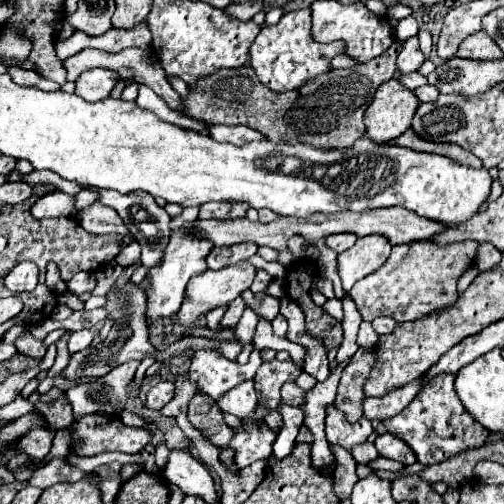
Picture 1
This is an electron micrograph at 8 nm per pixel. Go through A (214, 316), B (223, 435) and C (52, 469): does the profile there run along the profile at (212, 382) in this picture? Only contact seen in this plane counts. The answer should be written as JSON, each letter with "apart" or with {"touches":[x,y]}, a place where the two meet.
{"A":"apart","B":{"touches":[209,395]},"C":"apart"}

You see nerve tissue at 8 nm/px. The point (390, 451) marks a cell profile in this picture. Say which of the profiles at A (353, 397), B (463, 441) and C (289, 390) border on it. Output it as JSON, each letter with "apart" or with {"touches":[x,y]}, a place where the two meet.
{"A":"apart","B":{"touches":[405,443]},"C":"apart"}

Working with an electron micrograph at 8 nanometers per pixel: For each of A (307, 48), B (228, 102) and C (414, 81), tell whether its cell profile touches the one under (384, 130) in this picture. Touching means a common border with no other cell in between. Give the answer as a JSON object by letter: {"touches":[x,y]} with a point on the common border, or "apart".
{"A":"apart","B":{"touches":[369,105]},"C":{"touches":[405,86]}}

